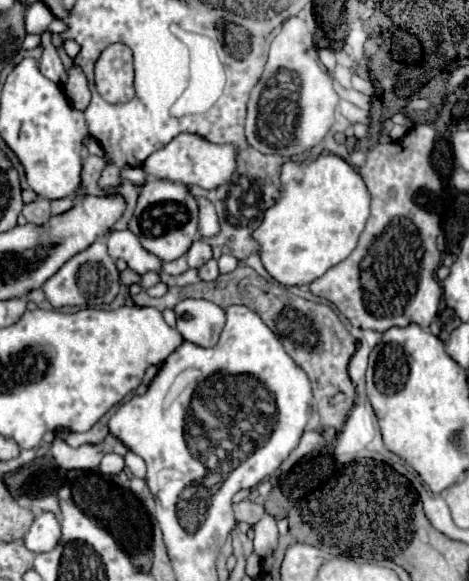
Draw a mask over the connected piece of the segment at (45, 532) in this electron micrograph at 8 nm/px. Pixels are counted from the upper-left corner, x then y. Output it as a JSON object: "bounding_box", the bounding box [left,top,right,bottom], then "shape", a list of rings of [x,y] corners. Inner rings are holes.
{"bounding_box":[24,512,60,554],"shape":[[[42,512],[40,516],[36,516],[28,534],[24,536],[26,548],[36,554],[52,550],[58,540],[60,540],[60,522],[50,512]]]}

